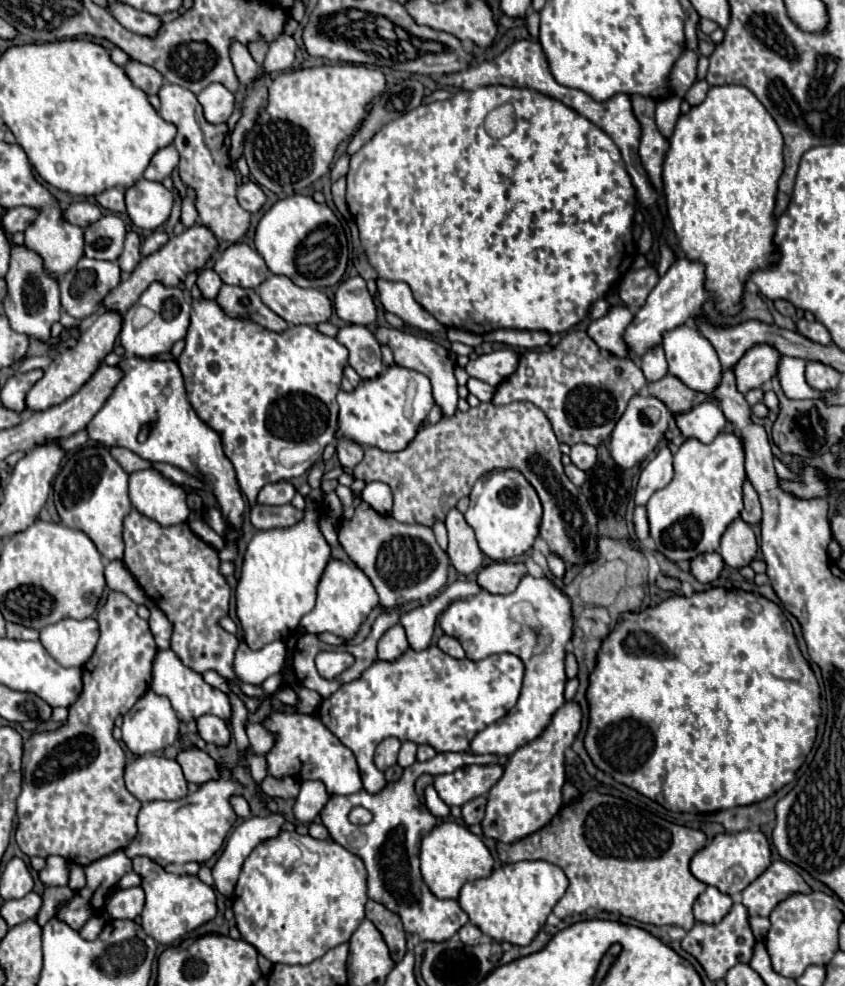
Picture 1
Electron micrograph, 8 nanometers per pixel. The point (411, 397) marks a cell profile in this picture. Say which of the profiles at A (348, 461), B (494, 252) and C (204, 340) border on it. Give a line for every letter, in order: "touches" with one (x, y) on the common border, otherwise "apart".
A: touches (351, 439)
B: apart
C: touches (338, 411)

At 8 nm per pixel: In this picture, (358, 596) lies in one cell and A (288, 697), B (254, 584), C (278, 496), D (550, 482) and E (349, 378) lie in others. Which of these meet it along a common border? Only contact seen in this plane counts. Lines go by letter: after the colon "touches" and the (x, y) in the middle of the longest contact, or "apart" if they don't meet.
A: apart
B: touches (315, 594)
C: apart
D: apart
E: apart

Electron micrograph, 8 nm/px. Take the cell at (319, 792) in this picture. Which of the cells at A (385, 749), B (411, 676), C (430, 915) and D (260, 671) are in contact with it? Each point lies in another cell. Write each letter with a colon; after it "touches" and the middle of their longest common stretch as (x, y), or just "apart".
A: apart
B: apart
C: touches (324, 804)
D: apart

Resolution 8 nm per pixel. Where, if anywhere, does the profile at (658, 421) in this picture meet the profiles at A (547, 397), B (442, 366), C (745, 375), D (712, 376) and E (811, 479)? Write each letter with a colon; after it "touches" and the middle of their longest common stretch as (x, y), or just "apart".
A: touches (622, 413)
B: apart
C: apart
D: apart
E: apart

